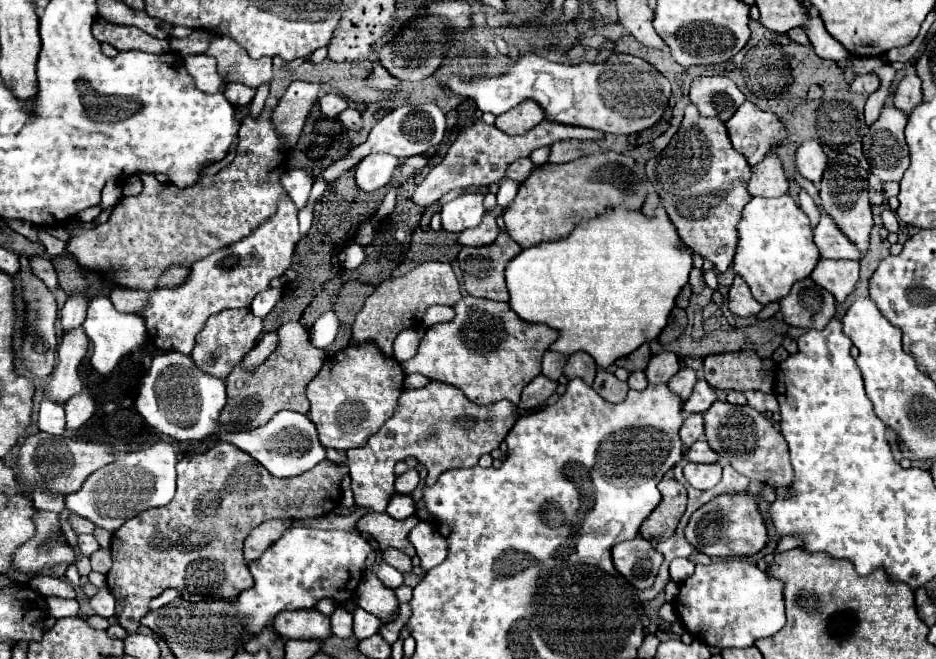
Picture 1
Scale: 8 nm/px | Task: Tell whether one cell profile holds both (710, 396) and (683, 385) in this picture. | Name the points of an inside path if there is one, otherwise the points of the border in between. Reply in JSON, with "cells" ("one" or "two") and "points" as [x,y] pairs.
{"cells":"two","points":[[684,401],[687,401],[691,397],[695,384],[698,382],[698,380]]}

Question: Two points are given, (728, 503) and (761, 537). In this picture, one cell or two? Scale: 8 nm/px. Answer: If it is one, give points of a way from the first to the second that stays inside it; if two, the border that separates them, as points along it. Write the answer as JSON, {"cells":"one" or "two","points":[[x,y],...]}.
{"cells":"one","points":[[744,521]]}

